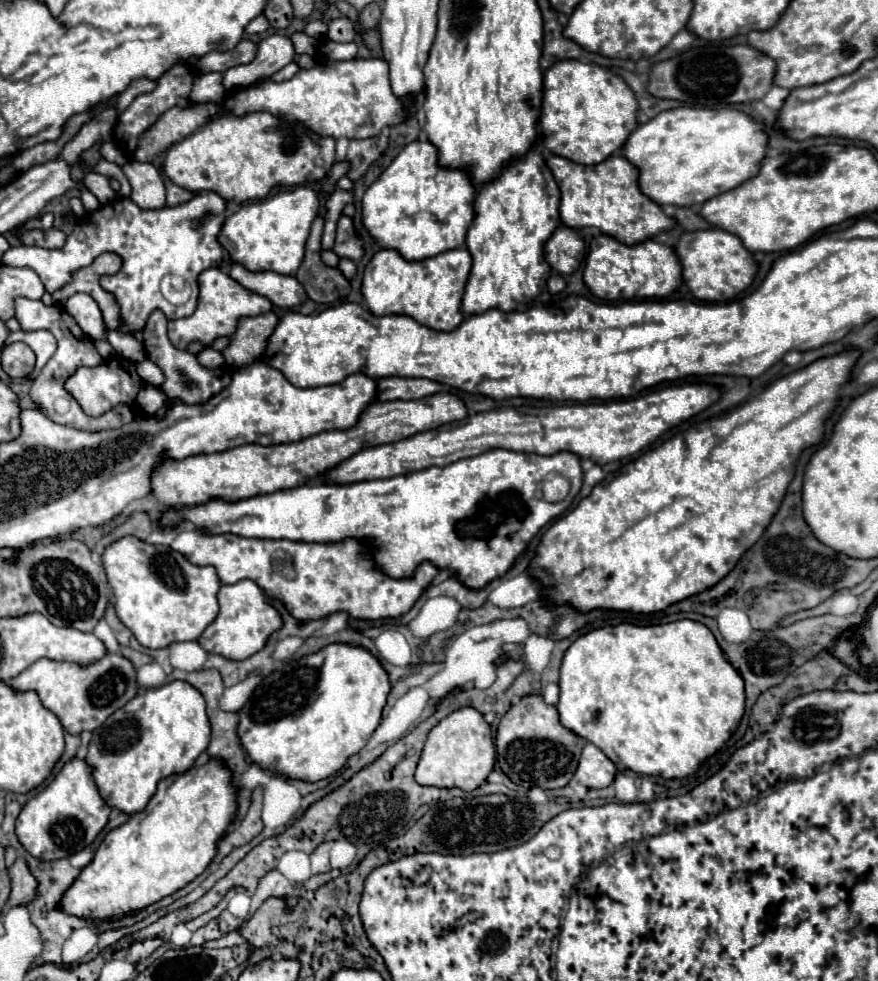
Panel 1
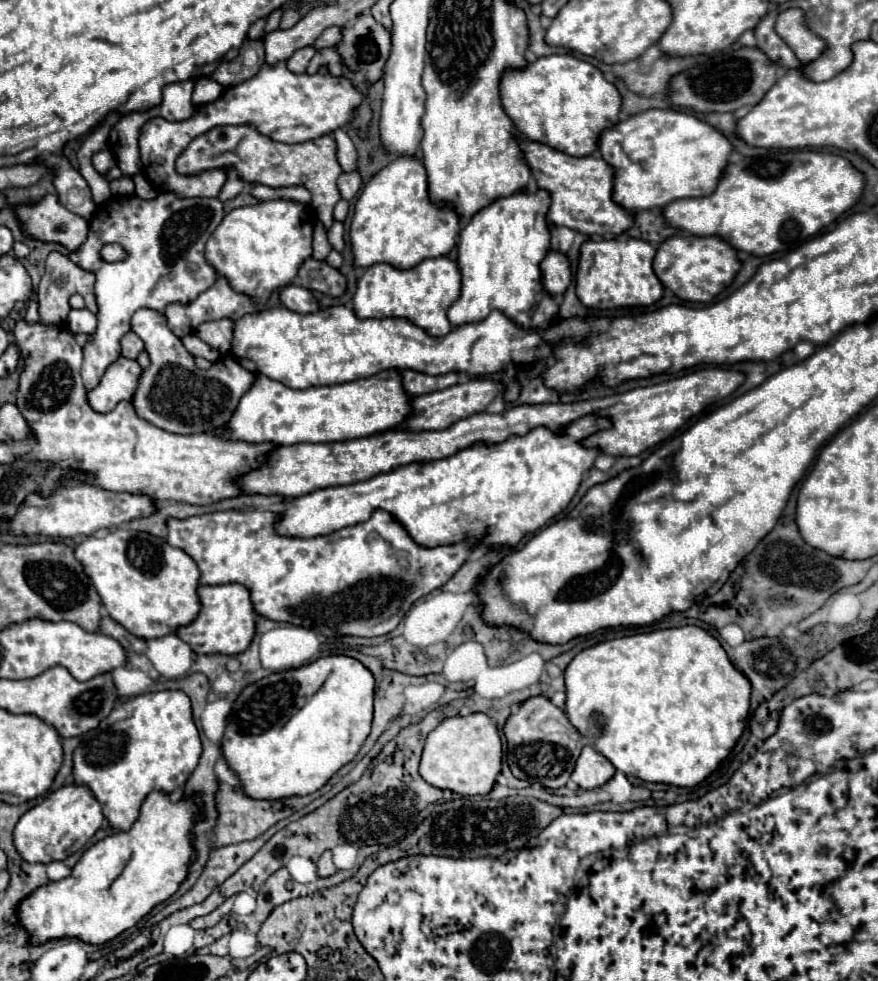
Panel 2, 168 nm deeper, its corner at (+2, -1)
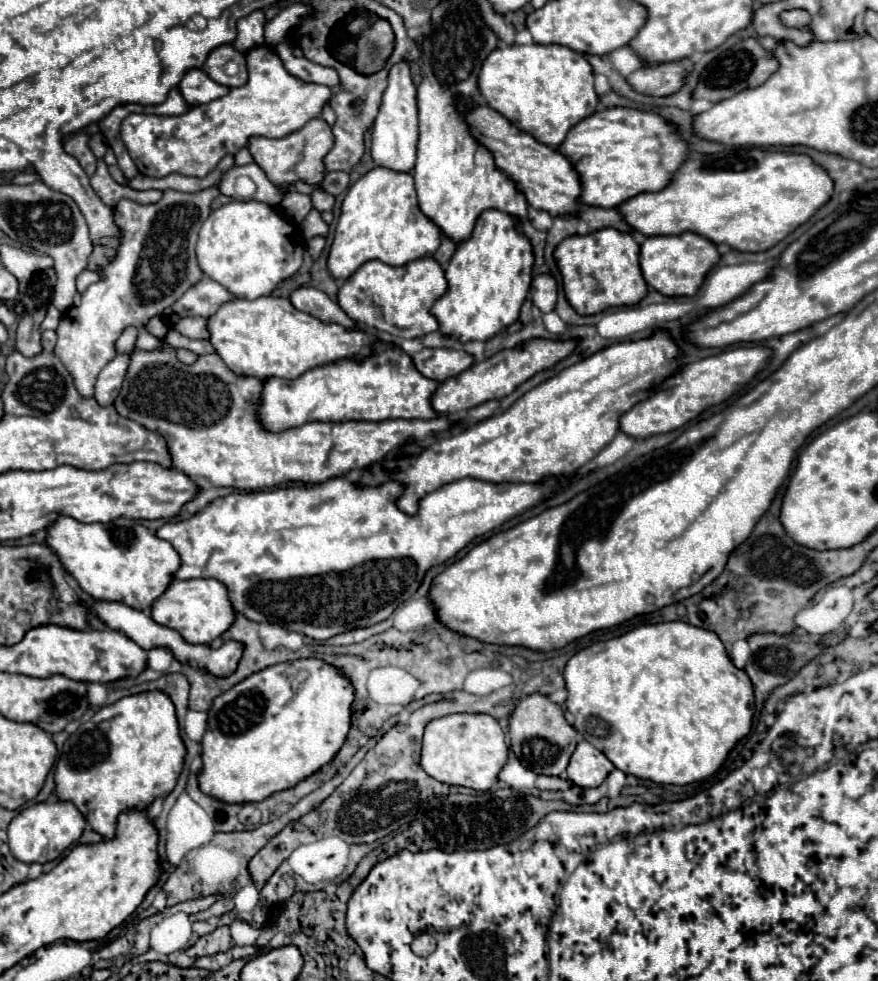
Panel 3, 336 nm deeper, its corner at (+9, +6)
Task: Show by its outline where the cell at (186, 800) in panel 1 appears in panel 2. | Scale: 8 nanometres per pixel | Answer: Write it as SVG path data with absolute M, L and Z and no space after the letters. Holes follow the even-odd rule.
M150 793L130 831L98 841L80 857L66 879L38 887L34 895L18 903L18 927L30 931L30 943L64 937L92 945L112 941L176 893L194 853L190 827L196 817L202 815L192 799L170 803L166 793Z

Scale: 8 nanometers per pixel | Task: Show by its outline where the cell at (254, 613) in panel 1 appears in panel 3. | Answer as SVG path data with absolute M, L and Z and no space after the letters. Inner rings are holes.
M173 580L167 588L167 592L155 600L151 608L151 618L157 624L163 624L167 628L175 628L183 640L189 644L211 644L215 638L223 636L233 622L235 622L235 608L229 600L229 590L219 580Z

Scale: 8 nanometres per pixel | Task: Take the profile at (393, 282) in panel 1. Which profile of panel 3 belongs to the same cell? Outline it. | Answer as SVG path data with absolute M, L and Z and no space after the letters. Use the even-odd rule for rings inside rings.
M425 256L397 268L381 260L371 260L345 280L339 288L337 302L351 320L365 324L367 328L387 332L395 338L421 338L439 330L439 324L431 314L431 306L447 292L447 288L445 272L433 256Z

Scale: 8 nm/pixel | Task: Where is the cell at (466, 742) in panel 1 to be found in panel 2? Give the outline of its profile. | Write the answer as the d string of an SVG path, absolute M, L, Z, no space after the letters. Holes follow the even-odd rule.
M472 713L466 717L450 717L430 731L420 761L420 775L426 783L460 795L488 795L500 771L502 739L488 715Z

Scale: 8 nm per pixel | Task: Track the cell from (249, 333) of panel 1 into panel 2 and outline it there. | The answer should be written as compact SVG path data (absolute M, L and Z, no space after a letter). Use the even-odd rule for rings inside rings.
M220 319L220 321L210 321L210 323L202 323L202 327L198 327L196 335L208 343L212 349L220 351L222 355L230 353L232 347L232 321L230 319Z

